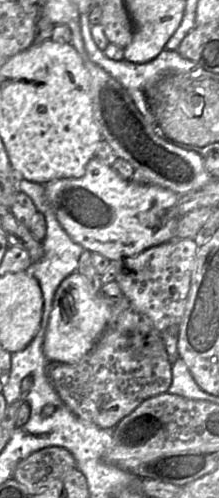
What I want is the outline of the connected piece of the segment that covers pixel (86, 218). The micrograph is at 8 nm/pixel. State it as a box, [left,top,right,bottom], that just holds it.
[44,158,180,262]

